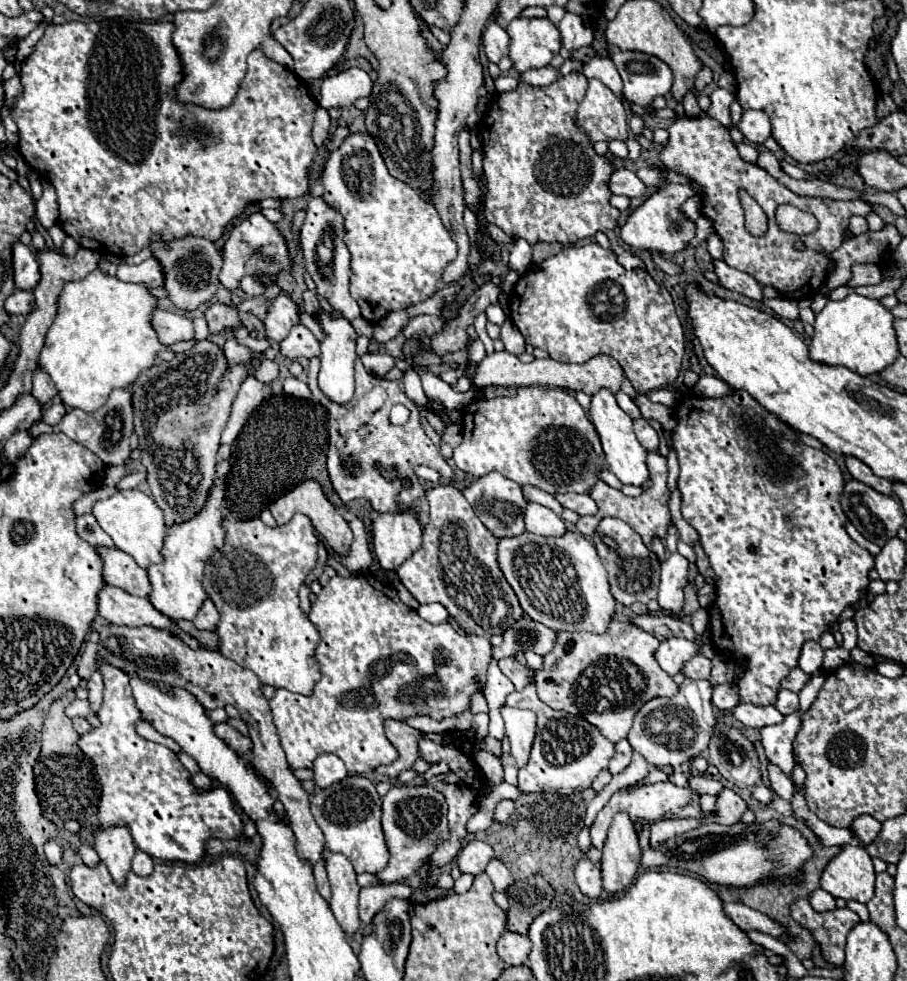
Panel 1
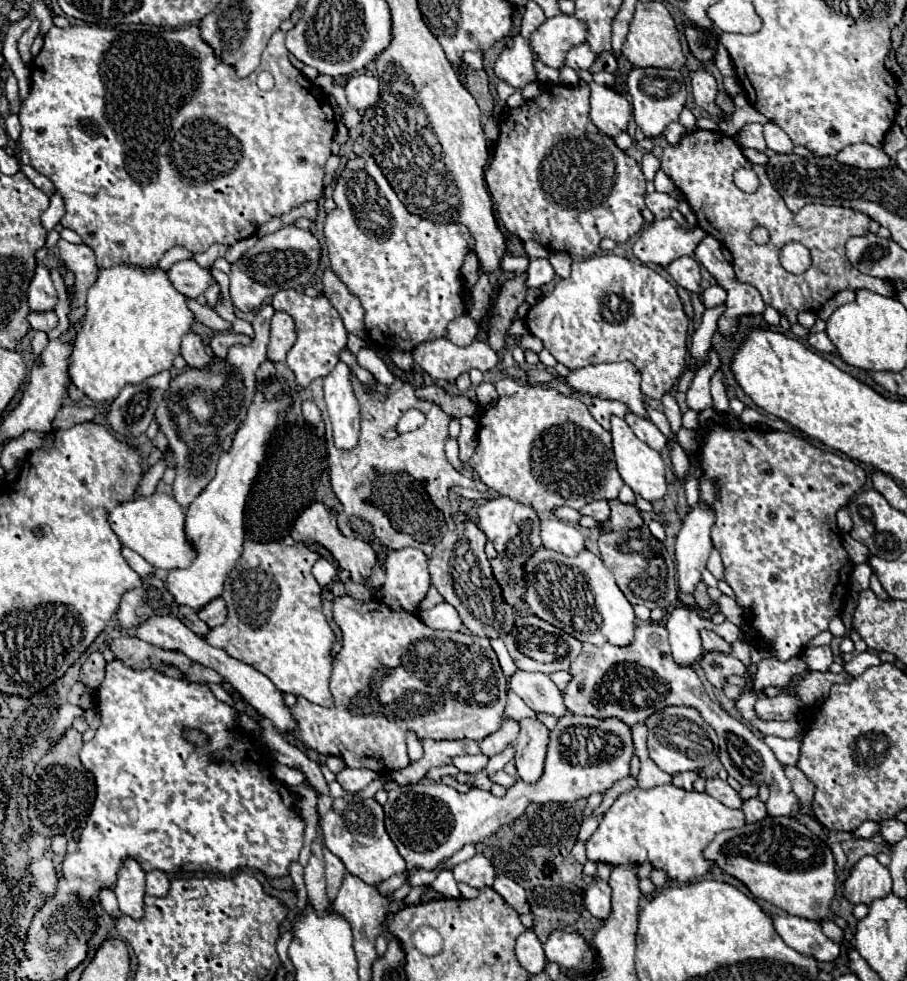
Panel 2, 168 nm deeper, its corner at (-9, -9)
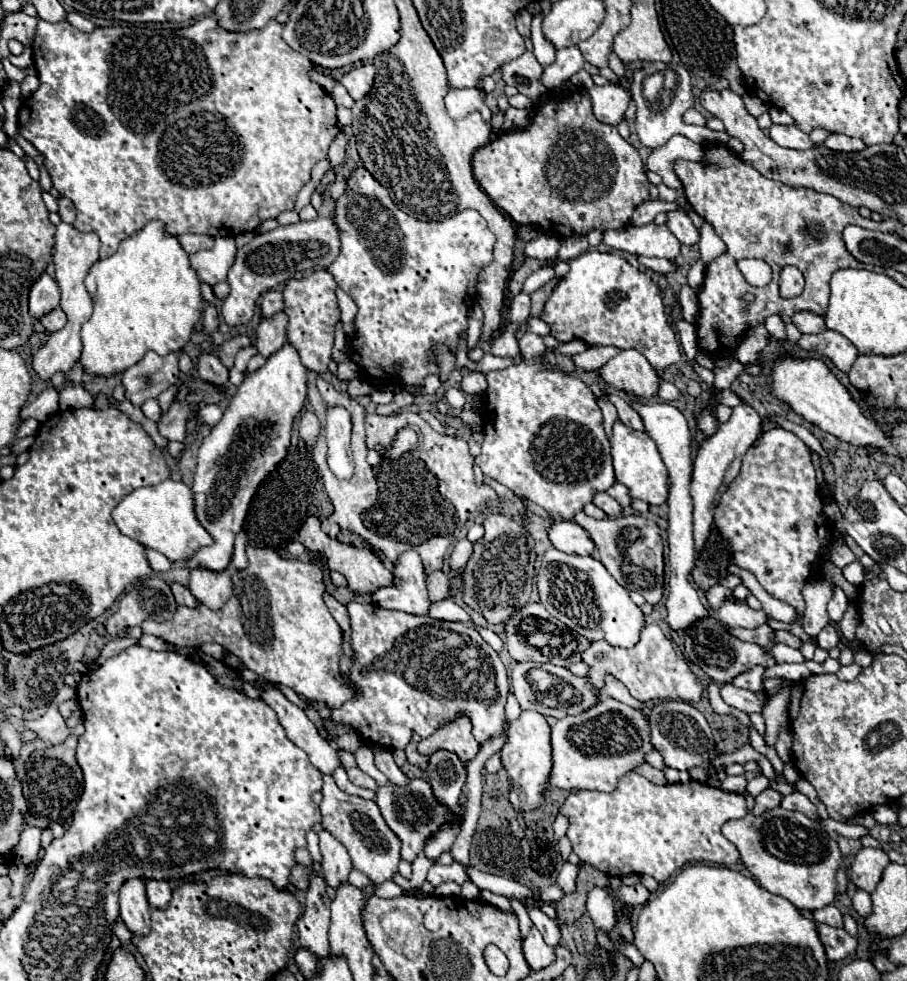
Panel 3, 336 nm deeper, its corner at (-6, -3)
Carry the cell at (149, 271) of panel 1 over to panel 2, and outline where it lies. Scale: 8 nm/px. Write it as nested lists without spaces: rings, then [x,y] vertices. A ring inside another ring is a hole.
[[[182,260],[176,262],[170,270],[168,270],[168,280],[172,280],[172,286],[188,296],[188,298],[196,298],[200,294],[204,294],[204,290],[208,288],[208,284],[214,282],[214,278],[210,276],[208,270],[200,268],[194,260]]]

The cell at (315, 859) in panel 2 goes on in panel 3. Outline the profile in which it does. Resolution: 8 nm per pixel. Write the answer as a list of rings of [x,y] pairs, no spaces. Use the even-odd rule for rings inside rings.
[[[311,876],[307,890],[305,910],[297,920],[297,936],[301,948],[309,950],[317,960],[329,956],[329,898],[325,892],[325,882],[317,876]]]

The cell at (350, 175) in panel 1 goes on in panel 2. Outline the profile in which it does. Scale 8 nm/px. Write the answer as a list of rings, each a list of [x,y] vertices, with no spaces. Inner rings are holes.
[[[368,152],[346,162],[336,180],[332,198],[336,208],[324,222],[330,266],[350,288],[350,292],[360,298],[366,310],[364,322],[370,338],[380,346],[402,350],[412,350],[420,342],[442,338],[448,322],[466,312],[460,268],[472,242],[468,228],[464,224],[436,224],[408,212]]]

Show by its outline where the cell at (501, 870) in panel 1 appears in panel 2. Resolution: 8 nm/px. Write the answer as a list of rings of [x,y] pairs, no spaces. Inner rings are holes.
[[[498,876],[496,882],[494,882],[494,890],[516,910],[516,912],[530,912],[528,908],[528,902],[526,902],[526,890],[514,882],[512,878],[506,878],[506,876]]]

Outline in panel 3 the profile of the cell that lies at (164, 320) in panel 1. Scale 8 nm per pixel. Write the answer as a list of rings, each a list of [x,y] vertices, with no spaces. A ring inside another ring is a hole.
[[[203,352],[199,362],[197,362],[197,372],[201,376],[201,380],[219,386],[219,388],[227,388],[229,386],[229,370],[221,364],[221,360],[213,354],[213,352]]]

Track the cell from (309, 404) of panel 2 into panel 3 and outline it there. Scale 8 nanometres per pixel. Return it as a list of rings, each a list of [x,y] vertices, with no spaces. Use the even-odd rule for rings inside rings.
[[[305,412],[301,416],[301,422],[299,422],[299,434],[301,434],[307,448],[311,448],[317,442],[319,432],[321,432],[321,426],[319,426],[317,416],[313,412]]]

